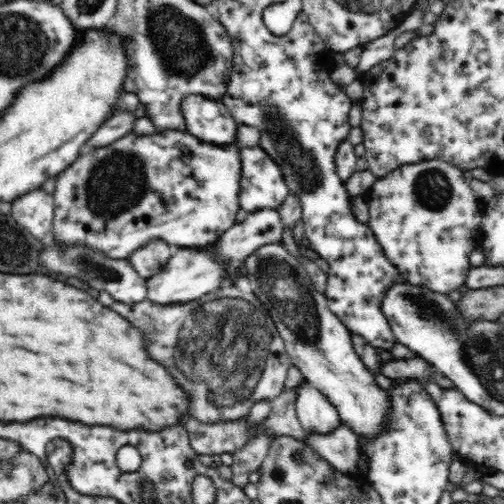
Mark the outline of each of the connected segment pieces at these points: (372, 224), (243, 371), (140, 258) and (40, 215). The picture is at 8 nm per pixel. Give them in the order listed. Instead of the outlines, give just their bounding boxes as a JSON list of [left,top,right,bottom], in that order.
[[368,159,484,294],[112,284,293,424],[127,239,174,279],[11,188,54,240]]

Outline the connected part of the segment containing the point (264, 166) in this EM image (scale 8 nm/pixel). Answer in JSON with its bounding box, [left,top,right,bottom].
[240,148,289,214]

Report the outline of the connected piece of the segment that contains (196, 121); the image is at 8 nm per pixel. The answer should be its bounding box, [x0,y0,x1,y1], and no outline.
[181,94,239,146]

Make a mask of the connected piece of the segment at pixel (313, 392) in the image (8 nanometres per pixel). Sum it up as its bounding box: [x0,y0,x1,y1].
[296,380,343,434]

